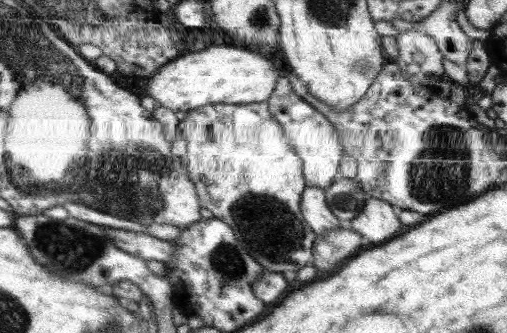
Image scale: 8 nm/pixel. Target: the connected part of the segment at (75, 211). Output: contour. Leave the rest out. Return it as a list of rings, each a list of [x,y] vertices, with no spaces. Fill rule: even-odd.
[[[66,202],[62,205],[73,218],[85,220],[85,222],[89,222],[89,224],[97,224],[97,226],[101,227],[124,229],[127,231],[149,234],[148,227],[145,227],[145,225],[98,212],[91,207],[84,206],[84,204]]]

